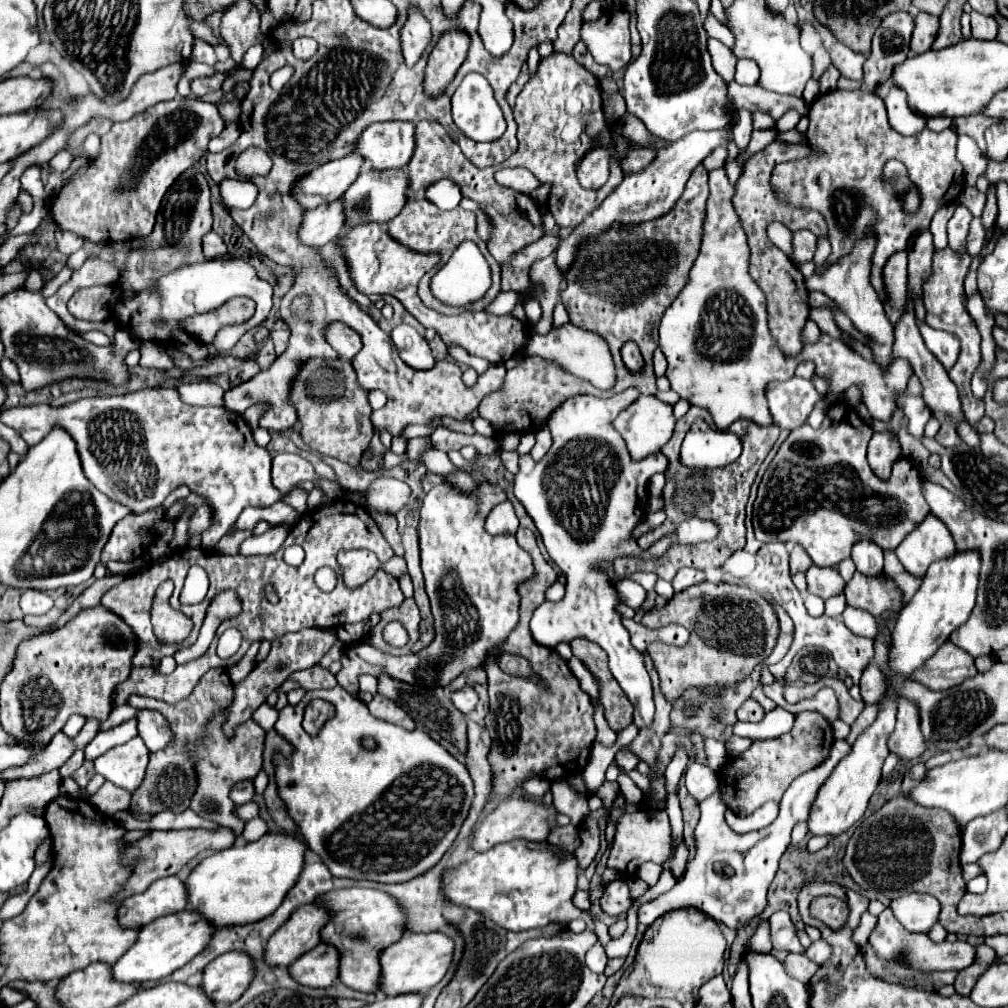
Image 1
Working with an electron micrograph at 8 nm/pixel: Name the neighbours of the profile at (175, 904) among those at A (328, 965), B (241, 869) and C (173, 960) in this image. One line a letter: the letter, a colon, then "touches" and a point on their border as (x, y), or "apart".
A: apart
B: touches (185, 891)
C: touches (160, 917)

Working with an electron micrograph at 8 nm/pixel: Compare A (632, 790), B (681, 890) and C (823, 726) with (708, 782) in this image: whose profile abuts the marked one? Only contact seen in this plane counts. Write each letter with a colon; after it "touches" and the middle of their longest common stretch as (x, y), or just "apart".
A: apart
B: touches (708, 797)
C: touches (718, 781)

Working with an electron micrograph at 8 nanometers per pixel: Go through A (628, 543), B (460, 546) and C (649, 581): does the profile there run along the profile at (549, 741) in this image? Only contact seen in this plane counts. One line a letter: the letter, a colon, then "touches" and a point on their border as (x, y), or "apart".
A: touches (532, 633)
B: touches (517, 593)
C: apart

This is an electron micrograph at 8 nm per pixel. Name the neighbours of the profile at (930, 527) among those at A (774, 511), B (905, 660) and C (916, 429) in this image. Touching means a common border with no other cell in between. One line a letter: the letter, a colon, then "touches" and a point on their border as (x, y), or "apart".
A: touches (913, 530)
B: touches (938, 559)
C: apart

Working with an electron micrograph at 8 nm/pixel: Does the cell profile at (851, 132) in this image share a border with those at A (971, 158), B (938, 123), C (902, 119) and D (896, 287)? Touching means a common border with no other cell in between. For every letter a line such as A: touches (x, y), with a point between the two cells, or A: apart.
A: touches (959, 160)
B: touches (938, 131)
C: touches (896, 129)
D: touches (884, 276)

